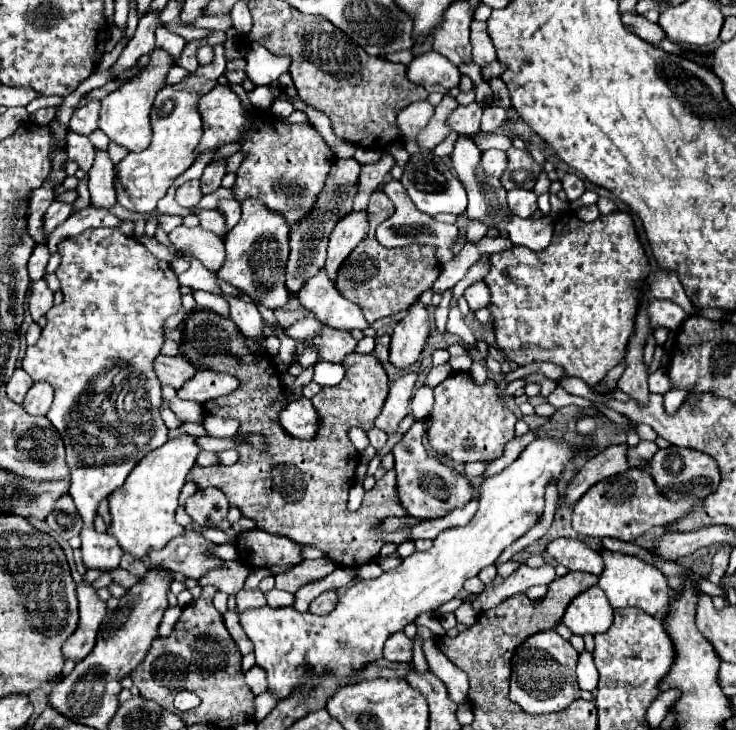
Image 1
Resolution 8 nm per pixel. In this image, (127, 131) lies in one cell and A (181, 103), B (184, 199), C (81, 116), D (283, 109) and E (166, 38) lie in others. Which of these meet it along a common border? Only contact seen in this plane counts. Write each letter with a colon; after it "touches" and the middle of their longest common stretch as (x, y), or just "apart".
A: touches (150, 124)
B: apart
C: touches (98, 115)
D: apart
E: touches (167, 51)

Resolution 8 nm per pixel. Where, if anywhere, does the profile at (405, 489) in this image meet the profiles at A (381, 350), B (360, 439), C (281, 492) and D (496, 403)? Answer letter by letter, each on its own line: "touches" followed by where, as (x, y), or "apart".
A: apart
B: apart
C: touches (397, 493)
D: touches (425, 427)

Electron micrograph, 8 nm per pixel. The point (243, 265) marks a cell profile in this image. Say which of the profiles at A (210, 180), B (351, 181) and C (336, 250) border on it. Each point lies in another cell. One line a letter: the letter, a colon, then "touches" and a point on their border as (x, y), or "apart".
A: apart
B: touches (286, 263)
C: apart

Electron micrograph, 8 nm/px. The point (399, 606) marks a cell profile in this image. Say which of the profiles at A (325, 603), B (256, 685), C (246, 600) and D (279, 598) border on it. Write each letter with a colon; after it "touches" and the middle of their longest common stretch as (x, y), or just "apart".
A: touches (326, 613)
B: touches (264, 674)
C: touches (252, 608)
D: touches (278, 607)

